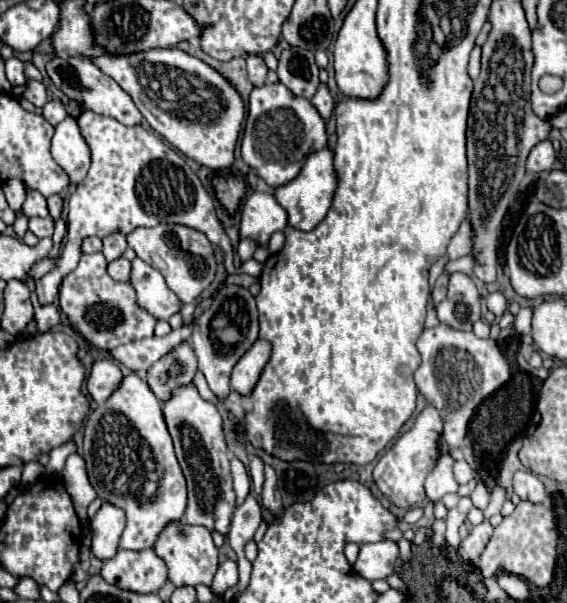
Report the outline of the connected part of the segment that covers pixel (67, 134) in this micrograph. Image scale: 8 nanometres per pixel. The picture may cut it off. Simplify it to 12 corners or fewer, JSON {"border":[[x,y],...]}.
{"border":[[76,118],[56,126],[50,150],[72,184],[90,168],[90,148]]}

